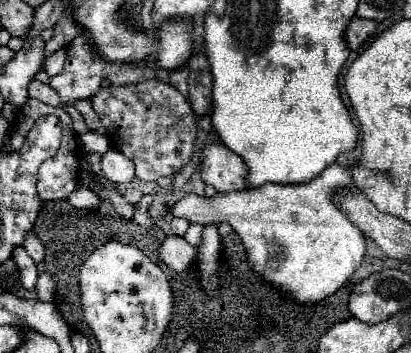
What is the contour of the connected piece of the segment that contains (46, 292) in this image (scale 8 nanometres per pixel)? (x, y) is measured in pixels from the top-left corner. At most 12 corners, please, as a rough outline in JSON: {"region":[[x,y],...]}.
{"region":[[42,273],[36,283],[38,299],[54,299],[54,281],[52,273]]}

